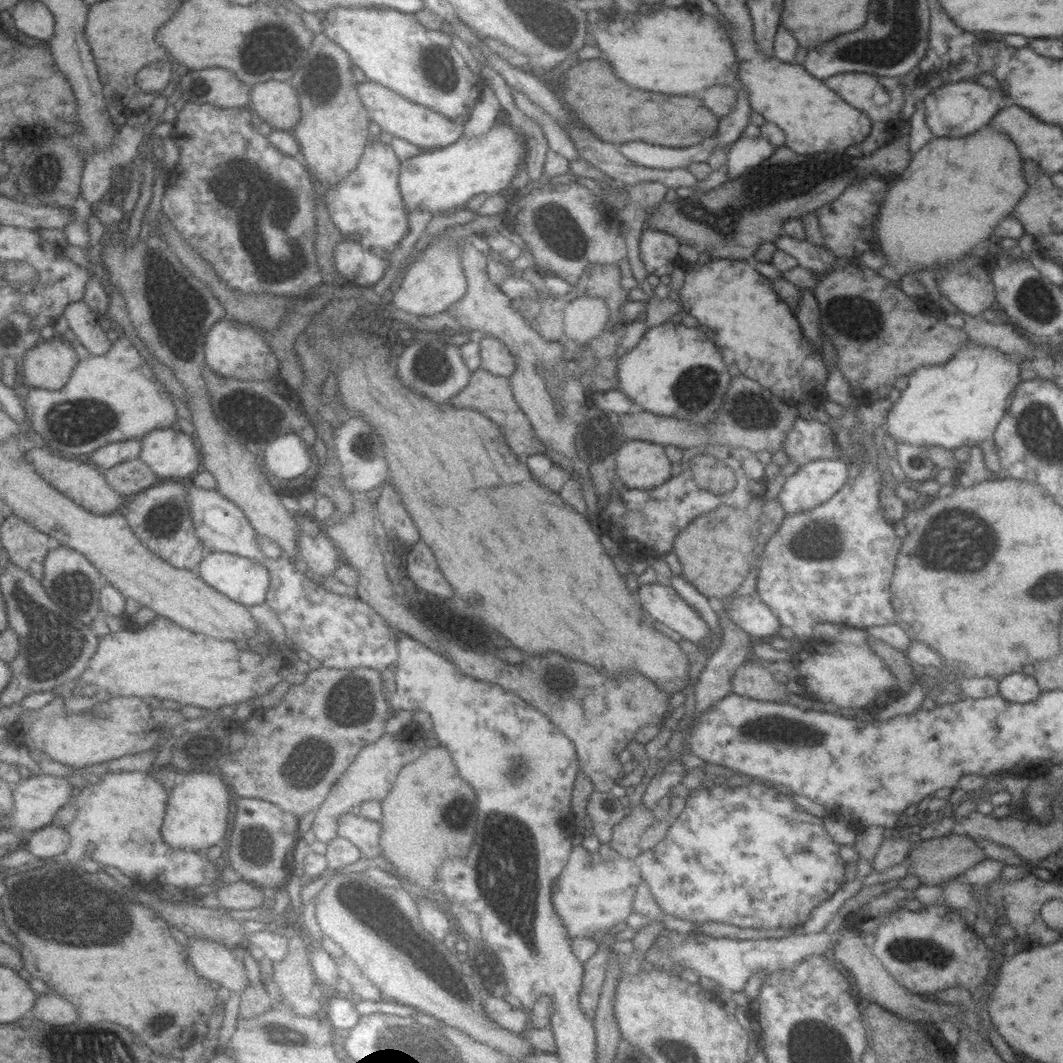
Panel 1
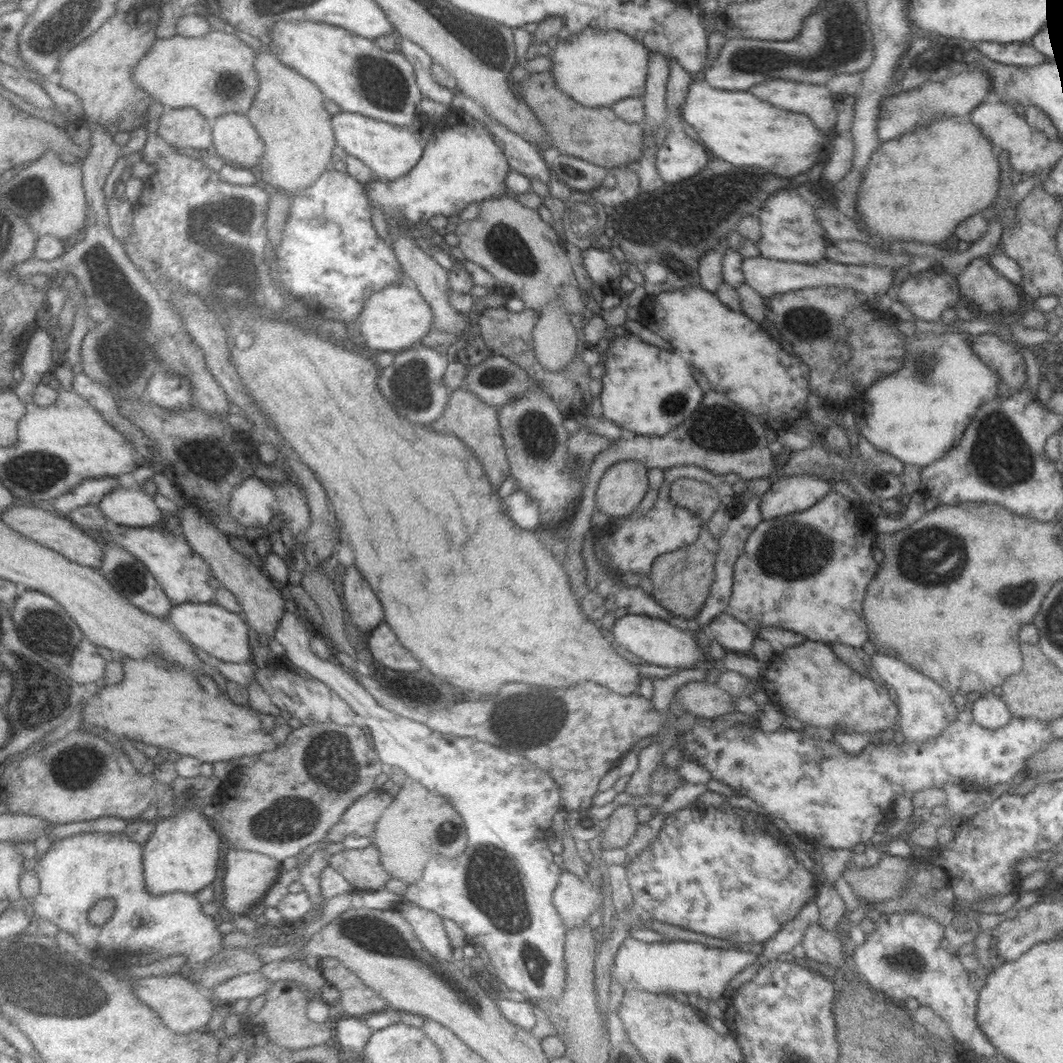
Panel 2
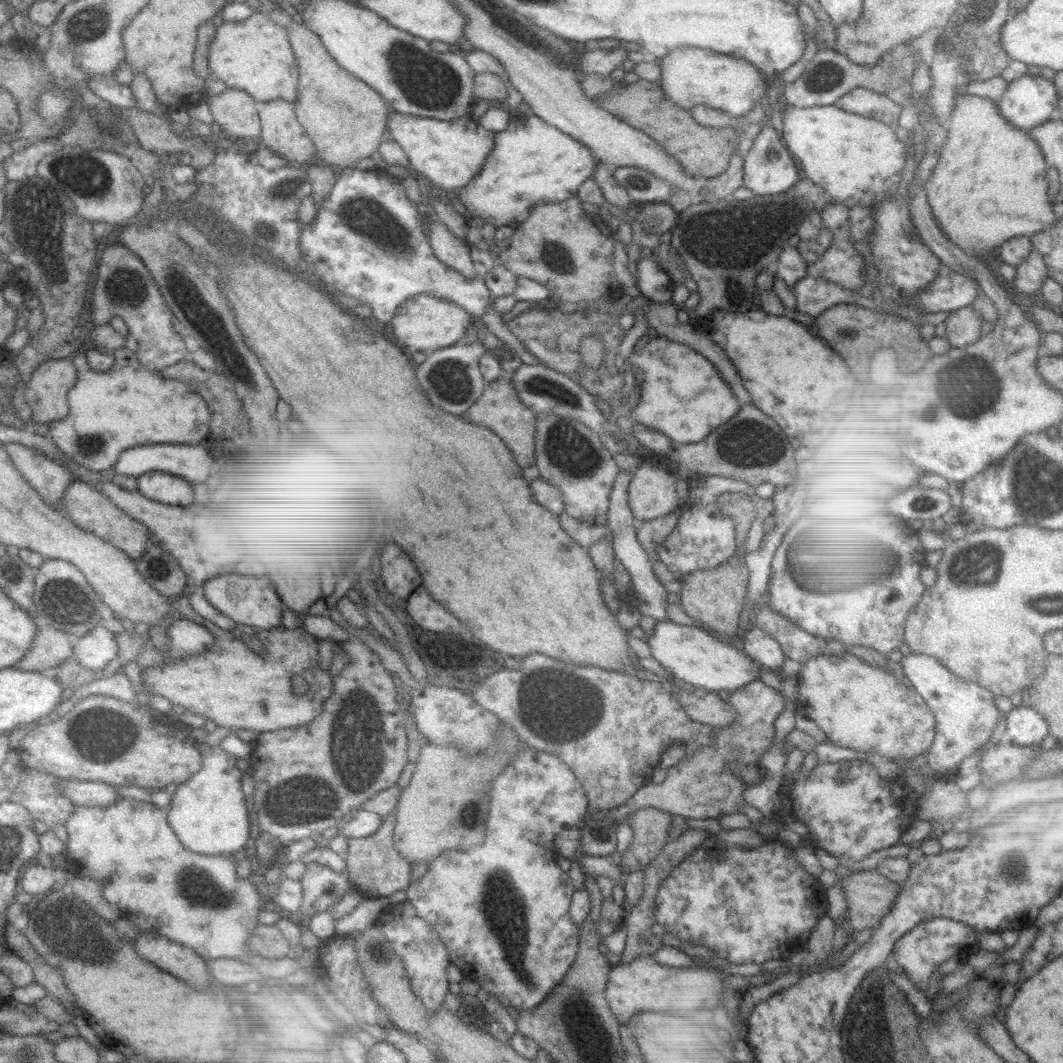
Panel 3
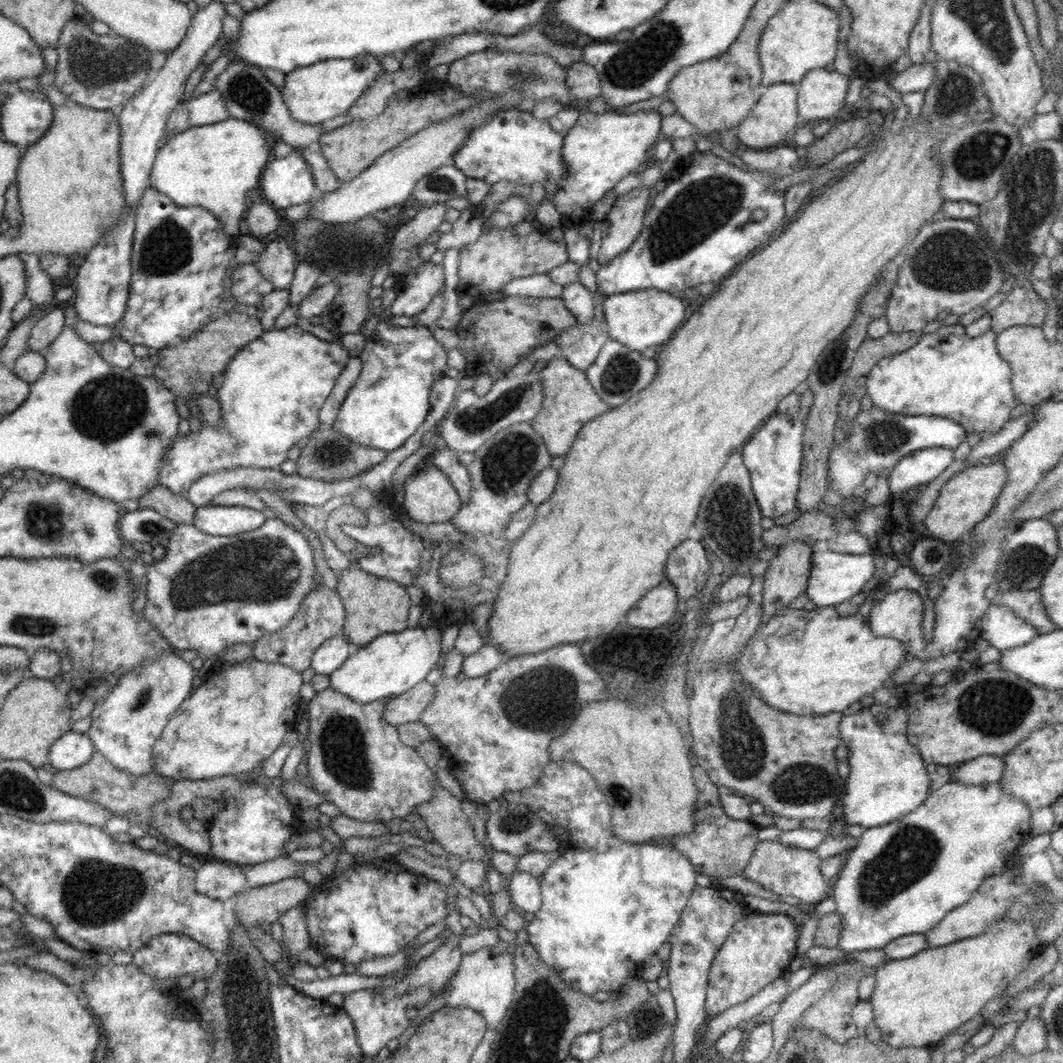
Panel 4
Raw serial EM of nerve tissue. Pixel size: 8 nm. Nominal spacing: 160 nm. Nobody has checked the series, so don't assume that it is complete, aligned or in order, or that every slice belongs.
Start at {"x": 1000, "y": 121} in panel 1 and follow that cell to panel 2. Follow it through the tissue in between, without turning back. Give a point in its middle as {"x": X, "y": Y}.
{"x": 1028, "y": 151}

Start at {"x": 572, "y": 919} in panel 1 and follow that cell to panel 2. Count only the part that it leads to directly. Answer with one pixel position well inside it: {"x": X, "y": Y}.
{"x": 573, "y": 899}

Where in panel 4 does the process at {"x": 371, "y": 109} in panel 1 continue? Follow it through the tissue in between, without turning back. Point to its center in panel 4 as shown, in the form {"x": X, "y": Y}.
{"x": 602, "y": 149}

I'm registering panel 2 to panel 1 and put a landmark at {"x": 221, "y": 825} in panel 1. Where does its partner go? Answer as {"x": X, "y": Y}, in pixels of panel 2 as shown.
{"x": 200, "y": 877}

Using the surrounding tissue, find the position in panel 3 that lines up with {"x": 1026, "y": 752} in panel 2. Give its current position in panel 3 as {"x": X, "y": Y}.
{"x": 1056, "y": 764}

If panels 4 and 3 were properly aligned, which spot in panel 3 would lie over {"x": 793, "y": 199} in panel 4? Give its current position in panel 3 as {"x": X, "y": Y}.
{"x": 275, "y": 218}

